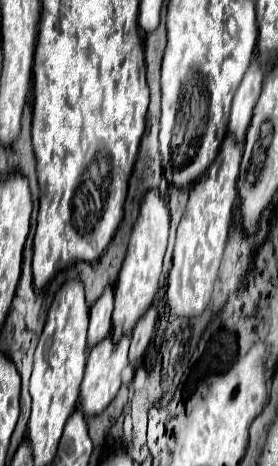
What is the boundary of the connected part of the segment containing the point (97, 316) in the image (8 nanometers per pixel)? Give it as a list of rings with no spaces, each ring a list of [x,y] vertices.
[[[108,287],[102,297],[90,309],[90,329],[88,329],[88,347],[98,345],[112,331],[112,309],[114,309],[114,291]]]

